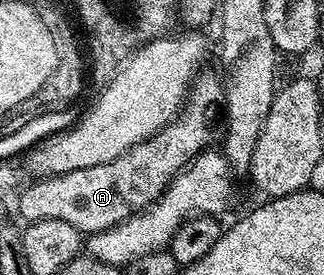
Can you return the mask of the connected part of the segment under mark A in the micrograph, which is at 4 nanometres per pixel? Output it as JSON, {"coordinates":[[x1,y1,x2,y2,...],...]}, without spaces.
{"coordinates":[[199,75,195,77,194,84,190,86,190,92,186,95,186,103,182,106,178,116,172,118,162,130,156,135,152,135,146,141,140,142,136,147,132,147,128,151,124,151,124,155,120,155,116,159,112,159,112,163,104,163,103,165,97,165,96,167,84,167,80,171,68,171,67,173,61,173,55,177,47,177,45,179,35,180,35,185,30,185,22,194,18,197,18,213,23,217,23,222,29,223,31,221,39,221,40,219,64,219,64,223,72,223,72,227,76,227,79,233,83,235,93,235,95,233,102,233,106,229,111,229,114,225,119,225,120,222,126,221,134,213,140,212,142,209,149,209,150,204,158,198,170,186,170,181,173,179,181,169,184,168,193,157,197,157,199,153,211,148,215,144,214,132,219,132,220,129,220,106,224,101,224,85,221,80,218,81,214,77,205,77,205,75]]}

